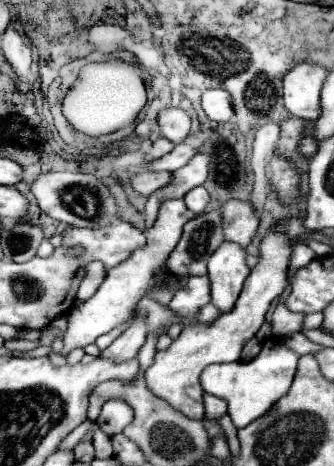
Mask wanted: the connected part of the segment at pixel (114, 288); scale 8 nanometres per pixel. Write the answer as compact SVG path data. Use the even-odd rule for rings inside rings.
M182 199L162 203L154 227L146 231L146 245L142 249L136 249L120 265L112 267L108 271L108 277L104 279L102 287L96 291L96 295L90 297L82 307L72 309L68 313L68 331L64 333L64 347L62 347L64 357L76 347L86 347L86 345L94 343L100 335L112 331L116 325L124 323L124 319L128 319L132 315L138 299L146 295L146 289L150 287L152 275L156 273L156 269L160 269L164 265L168 255L172 253L172 249L180 241L186 221L188 221L188 209L186 209Z

